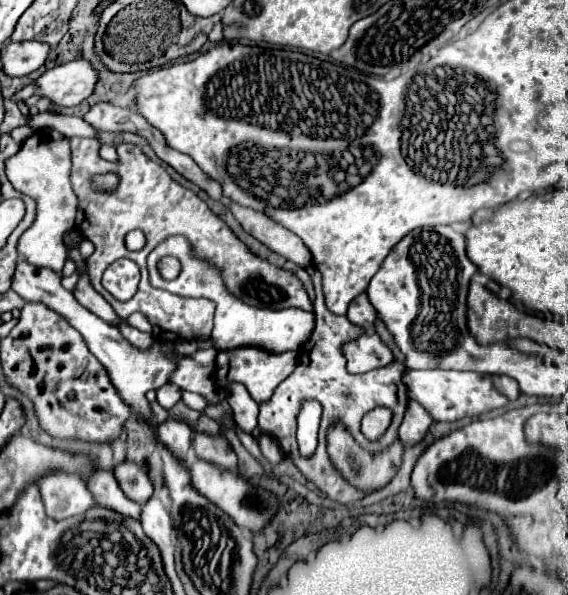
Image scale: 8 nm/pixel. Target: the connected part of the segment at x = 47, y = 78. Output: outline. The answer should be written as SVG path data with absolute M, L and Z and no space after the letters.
M79 59L65 65L57 65L35 79L37 93L59 107L75 107L85 101L97 83L93 67Z

